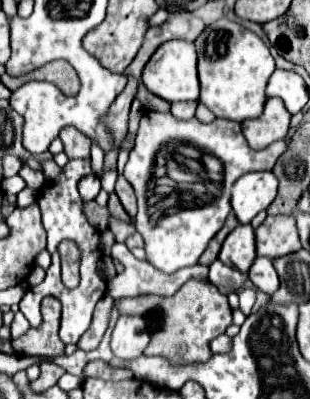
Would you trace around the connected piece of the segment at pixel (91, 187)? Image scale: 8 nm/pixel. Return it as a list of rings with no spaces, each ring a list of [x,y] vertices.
[[[87,175],[79,181],[79,193],[83,197],[83,201],[93,201],[101,191],[101,183],[97,175]]]

